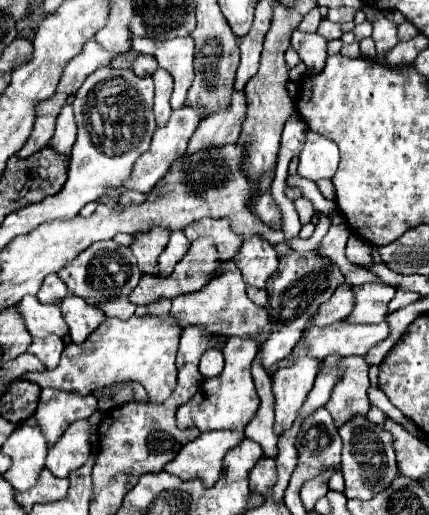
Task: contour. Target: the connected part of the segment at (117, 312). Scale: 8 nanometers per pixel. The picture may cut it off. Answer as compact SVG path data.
M113 240L95 242L91 248L85 248L75 260L71 260L71 264L65 264L65 268L59 270L59 278L67 284L71 294L81 296L91 306L101 308L107 316L129 320L135 312L135 304L129 302L129 292L137 286L141 272L131 248L125 248Z

